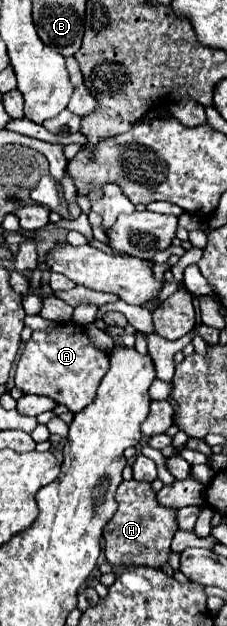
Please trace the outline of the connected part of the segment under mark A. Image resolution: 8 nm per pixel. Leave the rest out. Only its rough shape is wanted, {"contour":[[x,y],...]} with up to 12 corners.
{"contour":[[80,325],[32,333],[16,367],[22,393],[72,413],[94,400],[108,355]]}

